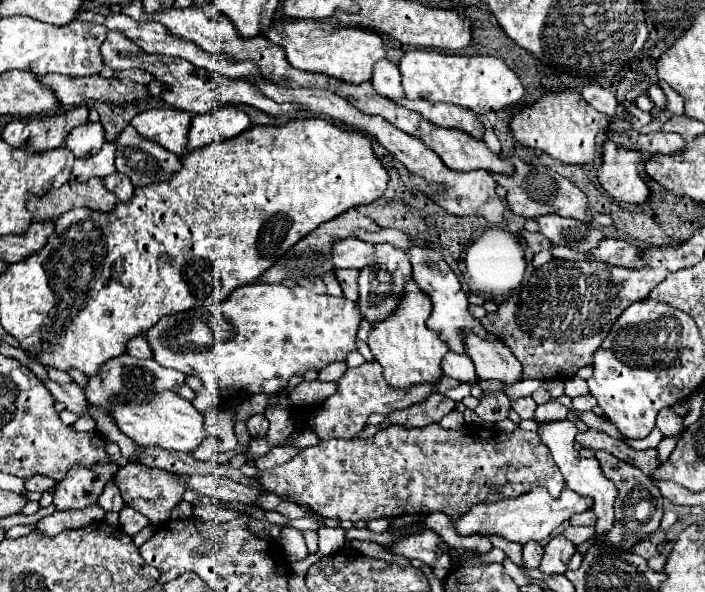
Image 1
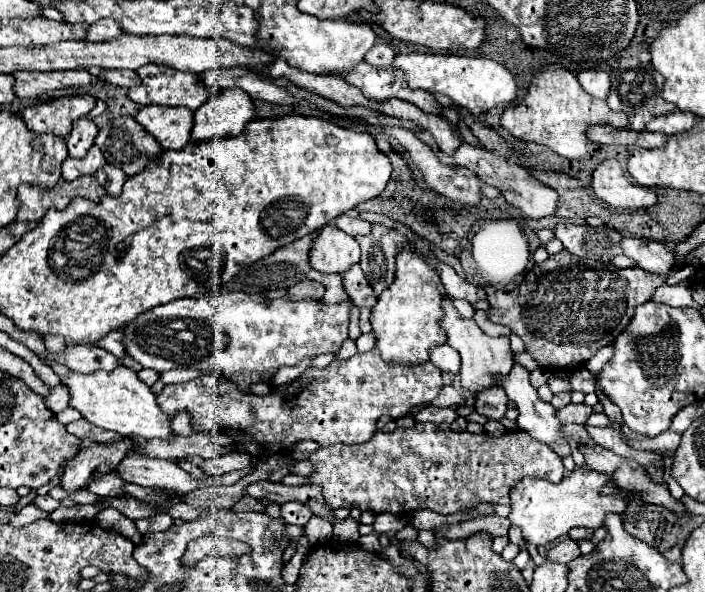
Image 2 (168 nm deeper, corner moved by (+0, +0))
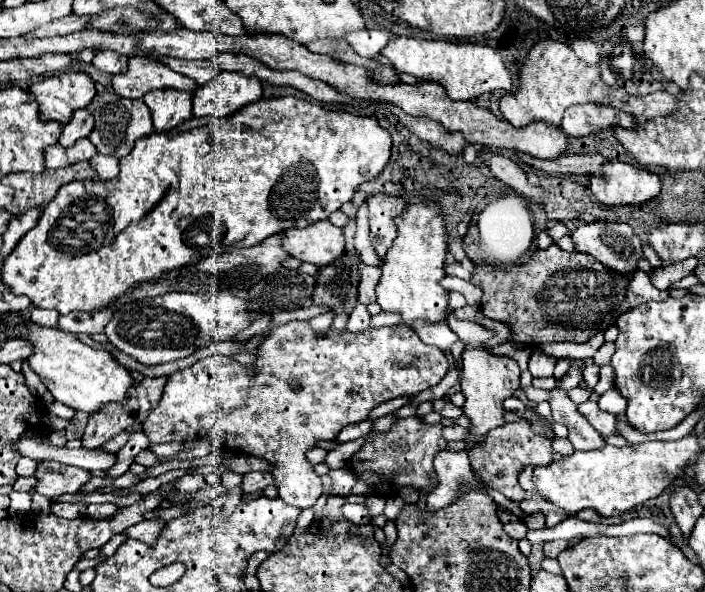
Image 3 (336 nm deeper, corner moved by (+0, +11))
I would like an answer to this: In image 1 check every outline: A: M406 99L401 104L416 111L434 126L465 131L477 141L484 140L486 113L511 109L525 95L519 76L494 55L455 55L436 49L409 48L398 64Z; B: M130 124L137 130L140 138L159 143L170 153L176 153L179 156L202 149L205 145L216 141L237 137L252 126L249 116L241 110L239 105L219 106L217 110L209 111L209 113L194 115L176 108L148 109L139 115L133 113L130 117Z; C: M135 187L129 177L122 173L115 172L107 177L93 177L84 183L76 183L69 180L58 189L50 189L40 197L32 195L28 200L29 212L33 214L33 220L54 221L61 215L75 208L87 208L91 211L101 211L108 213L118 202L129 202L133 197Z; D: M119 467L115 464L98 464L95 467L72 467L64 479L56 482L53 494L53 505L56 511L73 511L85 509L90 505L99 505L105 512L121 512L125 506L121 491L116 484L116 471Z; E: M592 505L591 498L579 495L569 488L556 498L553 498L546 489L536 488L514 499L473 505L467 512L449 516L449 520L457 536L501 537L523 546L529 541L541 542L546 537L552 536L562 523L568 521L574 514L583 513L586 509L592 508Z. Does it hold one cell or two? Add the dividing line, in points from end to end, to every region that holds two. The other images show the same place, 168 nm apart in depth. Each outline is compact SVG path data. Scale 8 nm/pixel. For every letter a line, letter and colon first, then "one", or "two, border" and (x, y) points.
A: two, border (406, 98), (421, 98), (430, 102), (447, 102), (469, 108), (483, 117)
B: two, border (193, 115), (187, 131), (184, 149), (186, 152)
C: two, border (103, 178), (103, 184), (119, 201)
D: two, border (114, 476), (104, 485), (96, 498), (96, 503)
E: one

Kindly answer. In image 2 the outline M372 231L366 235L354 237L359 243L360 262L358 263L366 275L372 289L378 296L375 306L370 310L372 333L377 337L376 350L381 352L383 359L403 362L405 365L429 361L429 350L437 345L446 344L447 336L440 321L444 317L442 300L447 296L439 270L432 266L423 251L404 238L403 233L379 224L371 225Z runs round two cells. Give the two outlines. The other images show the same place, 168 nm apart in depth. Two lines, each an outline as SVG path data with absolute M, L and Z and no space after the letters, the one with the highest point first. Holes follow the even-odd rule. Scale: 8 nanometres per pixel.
M379 224L371 225L372 231L354 237L359 243L360 262L372 289L378 296L395 280L397 246L408 243L403 233Z
M410 242L397 246L395 266L395 280L378 295L376 305L370 310L370 322L377 337L376 350L383 359L411 366L429 361L429 350L446 344L447 336L440 321L444 317L442 300L447 290L436 266Z

